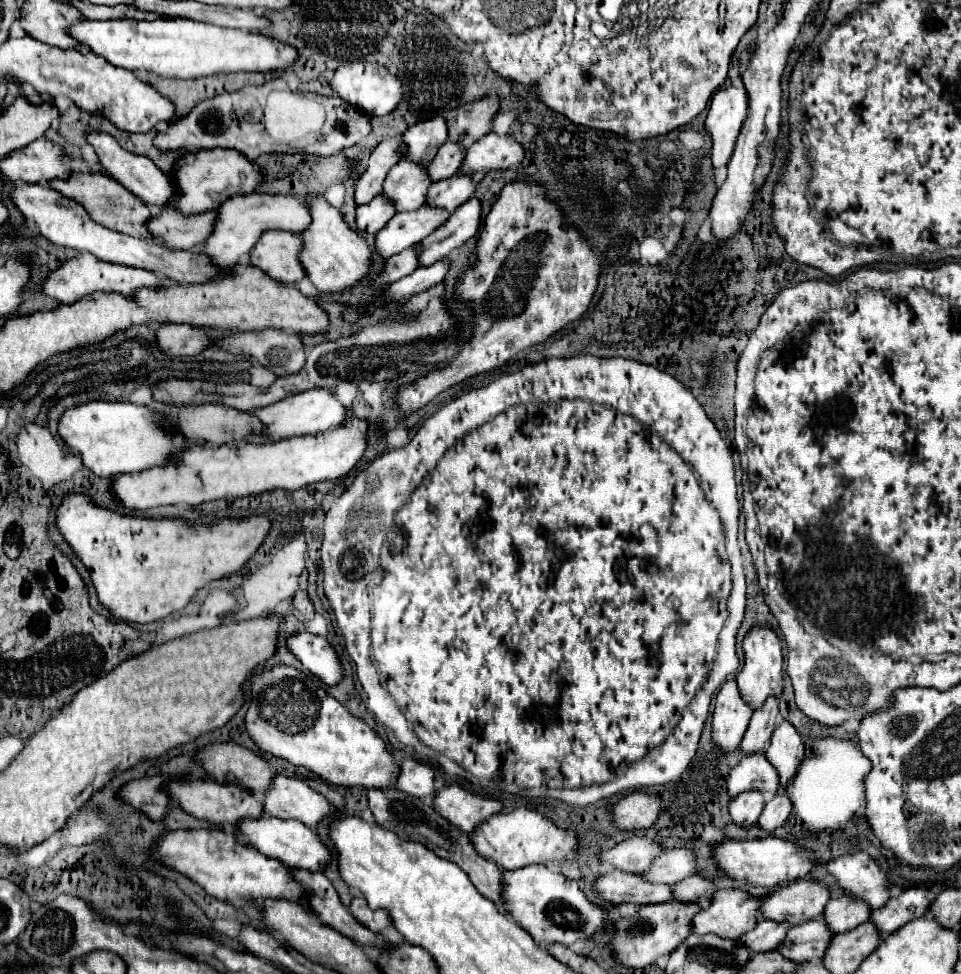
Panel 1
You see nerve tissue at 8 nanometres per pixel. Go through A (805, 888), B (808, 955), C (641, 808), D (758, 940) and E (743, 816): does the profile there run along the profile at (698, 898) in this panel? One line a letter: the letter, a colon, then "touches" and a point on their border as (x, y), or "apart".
A: apart
B: apart
C: apart
D: apart
E: apart

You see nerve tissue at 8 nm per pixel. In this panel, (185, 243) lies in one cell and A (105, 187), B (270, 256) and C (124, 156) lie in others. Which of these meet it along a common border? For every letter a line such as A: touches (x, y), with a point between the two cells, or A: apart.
A: touches (145, 222)
B: apart
C: touches (160, 207)

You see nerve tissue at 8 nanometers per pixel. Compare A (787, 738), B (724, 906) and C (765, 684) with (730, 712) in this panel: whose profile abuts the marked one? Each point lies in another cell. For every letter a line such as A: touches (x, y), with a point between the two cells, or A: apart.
A: apart
B: apart
C: touches (740, 695)

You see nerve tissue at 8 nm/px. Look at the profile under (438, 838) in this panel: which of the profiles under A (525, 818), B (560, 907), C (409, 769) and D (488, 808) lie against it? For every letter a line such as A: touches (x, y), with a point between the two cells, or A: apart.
A: touches (482, 855)
B: touches (501, 888)
C: touches (411, 795)
D: touches (447, 819)

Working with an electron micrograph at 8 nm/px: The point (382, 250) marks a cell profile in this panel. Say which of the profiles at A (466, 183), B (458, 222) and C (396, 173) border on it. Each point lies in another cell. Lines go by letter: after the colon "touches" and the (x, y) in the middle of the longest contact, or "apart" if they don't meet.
A: touches (437, 207)
B: touches (432, 231)
C: touches (411, 210)

